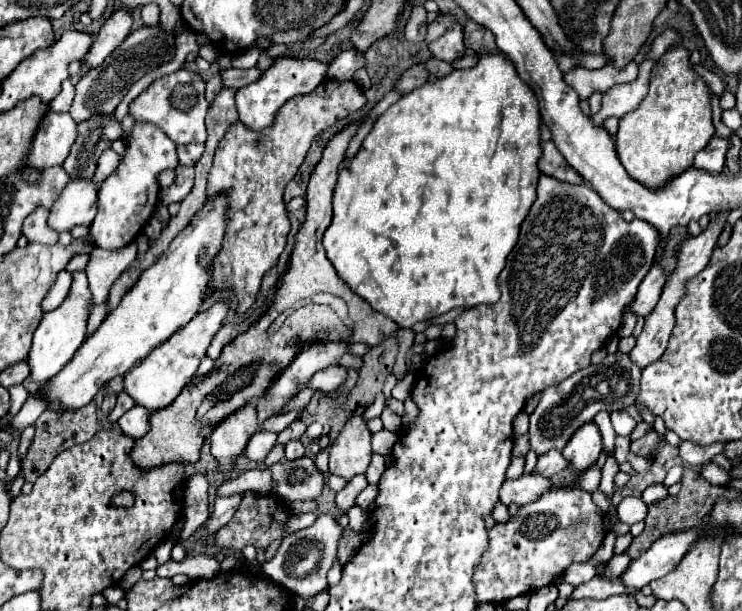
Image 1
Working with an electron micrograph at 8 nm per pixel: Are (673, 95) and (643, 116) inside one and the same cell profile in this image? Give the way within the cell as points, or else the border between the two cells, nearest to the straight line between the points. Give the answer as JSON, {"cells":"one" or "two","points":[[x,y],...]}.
{"cells":"one","points":[[667,102]]}

